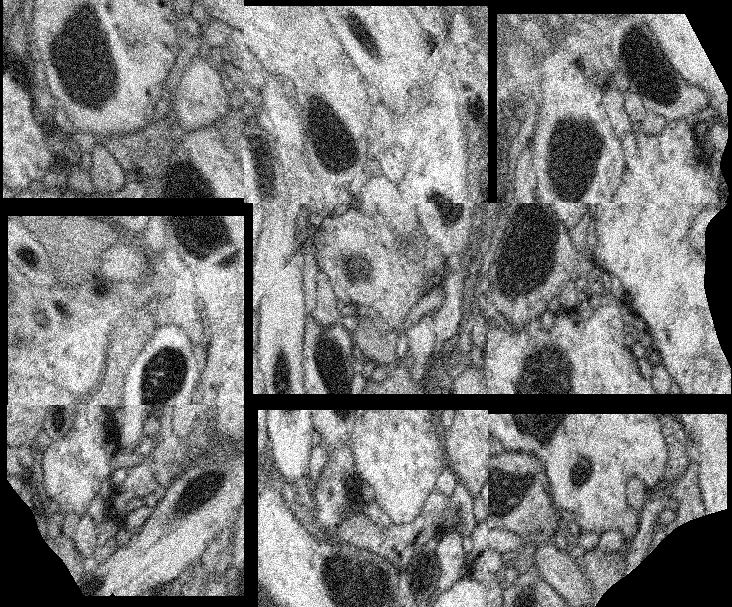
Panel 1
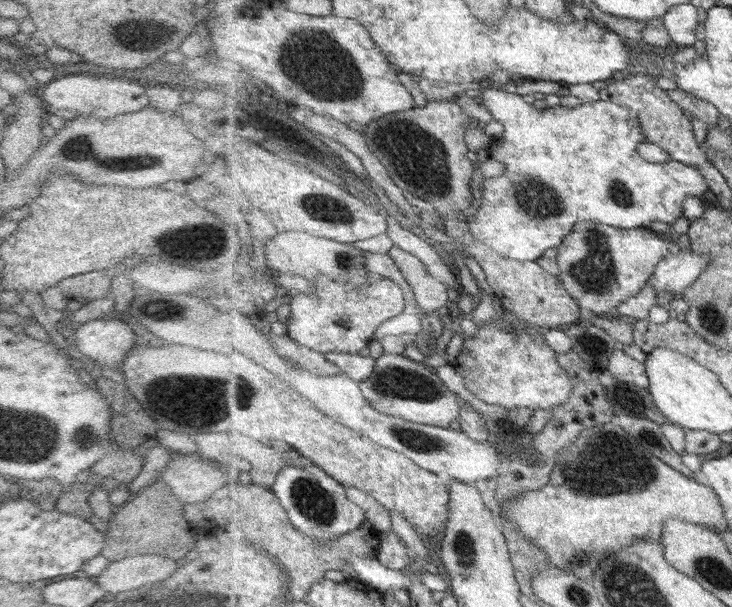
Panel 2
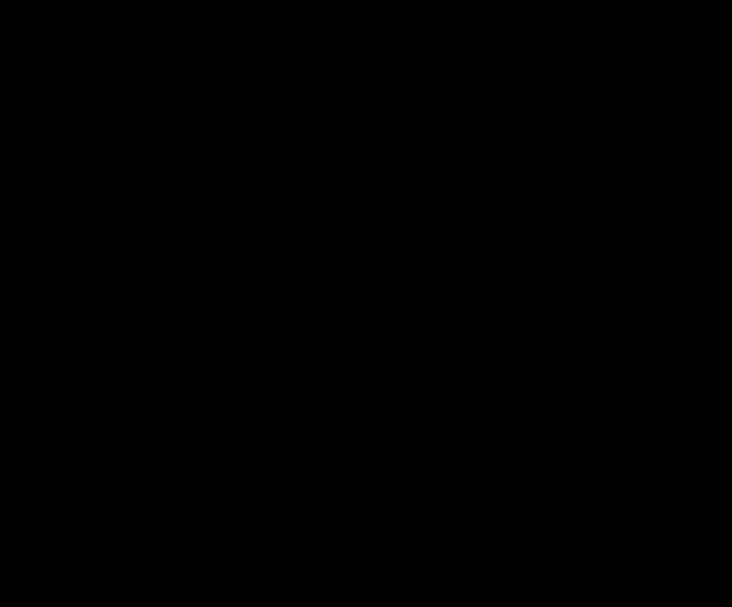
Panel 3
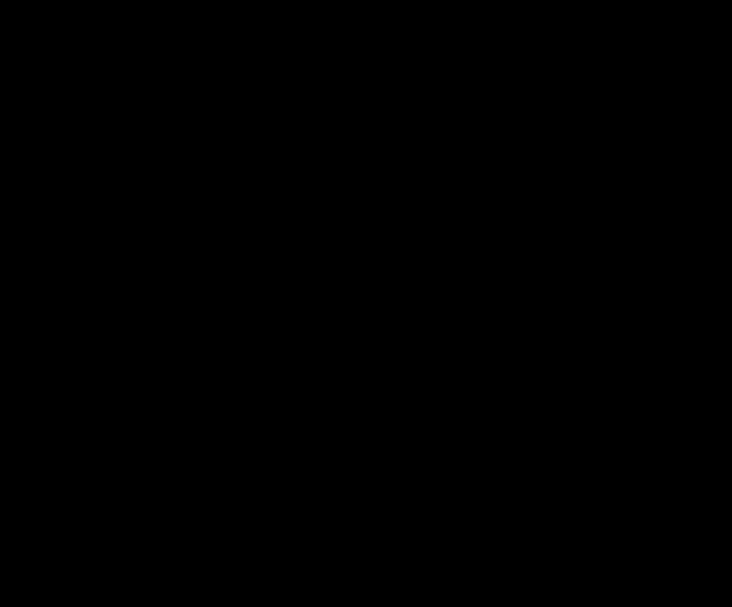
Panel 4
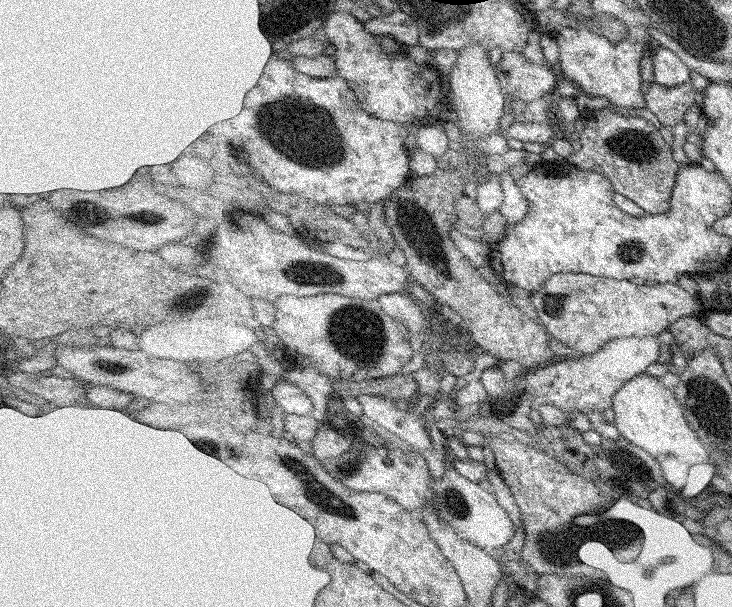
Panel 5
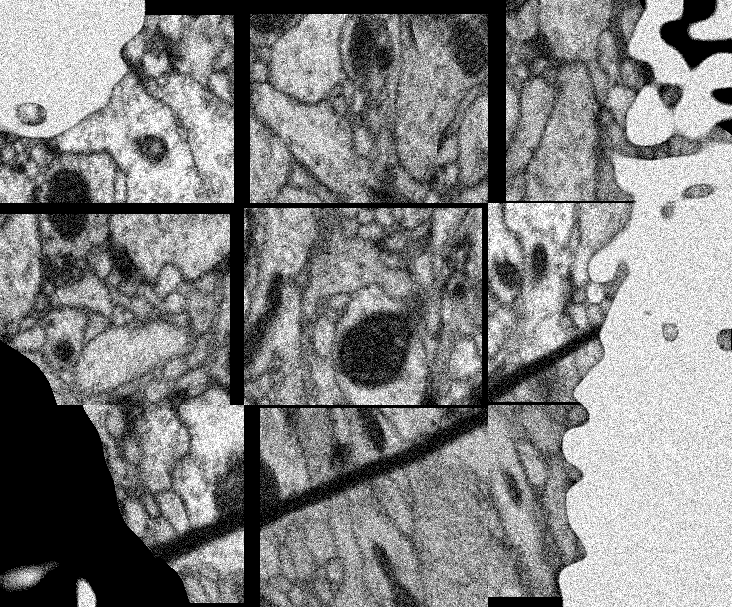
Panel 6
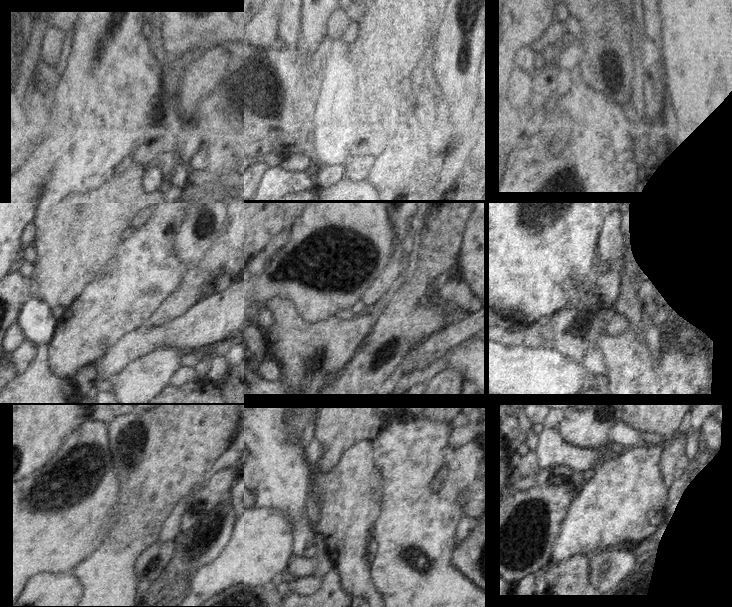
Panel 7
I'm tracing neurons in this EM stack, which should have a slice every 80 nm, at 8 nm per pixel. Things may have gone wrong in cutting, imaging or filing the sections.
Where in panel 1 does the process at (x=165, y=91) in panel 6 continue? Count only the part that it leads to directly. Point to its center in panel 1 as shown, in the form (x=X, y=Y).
(x=510, y=492)

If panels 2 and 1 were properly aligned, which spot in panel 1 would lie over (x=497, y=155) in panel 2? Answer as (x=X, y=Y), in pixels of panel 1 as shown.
(x=564, y=327)

